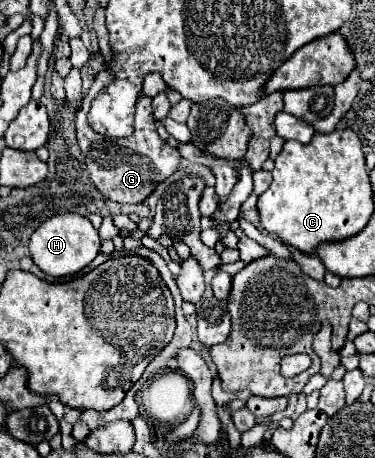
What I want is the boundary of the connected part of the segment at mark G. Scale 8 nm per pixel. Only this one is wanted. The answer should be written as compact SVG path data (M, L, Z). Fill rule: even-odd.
M104 69L96 75L94 85L84 95L82 107L76 113L76 137L82 149L82 157L88 167L90 179L98 187L98 191L116 203L140 203L154 191L154 187L160 181L164 181L178 169L180 155L174 147L170 147L164 139L160 139L156 131L156 119L152 115L152 99L144 93L140 93L136 101L136 125L132 135L114 139L114 137L104 137L90 127L88 123L90 105L94 97L98 95L100 85L110 85L112 81L116 81L116 75L110 69Z

